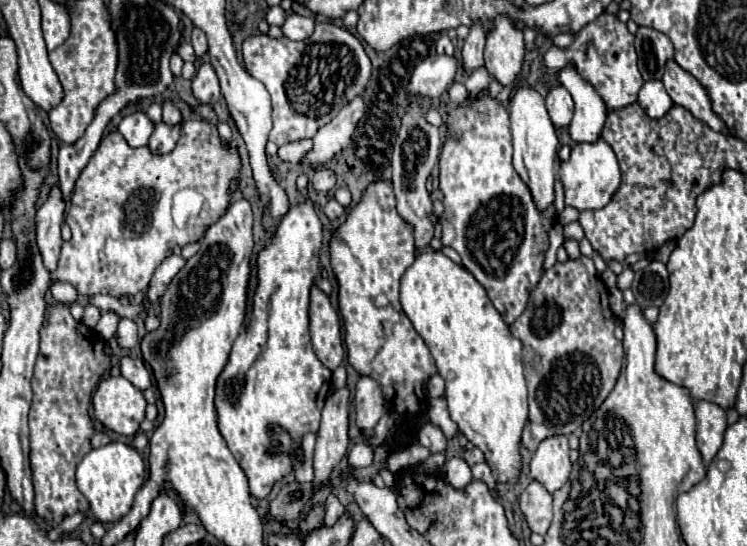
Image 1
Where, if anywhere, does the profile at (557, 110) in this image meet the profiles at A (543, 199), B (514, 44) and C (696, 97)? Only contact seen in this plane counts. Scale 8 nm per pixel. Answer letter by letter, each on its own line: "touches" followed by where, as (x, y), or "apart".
A: touches (548, 114)
B: apart
C: apart

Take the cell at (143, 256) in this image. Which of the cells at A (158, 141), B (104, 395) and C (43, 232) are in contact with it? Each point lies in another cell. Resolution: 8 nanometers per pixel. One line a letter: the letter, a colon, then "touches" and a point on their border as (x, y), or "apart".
A: touches (167, 152)
B: apart
C: touches (59, 258)

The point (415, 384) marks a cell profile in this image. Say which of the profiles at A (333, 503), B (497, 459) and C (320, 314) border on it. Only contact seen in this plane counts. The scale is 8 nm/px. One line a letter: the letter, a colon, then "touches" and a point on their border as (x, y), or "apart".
A: apart
B: touches (410, 319)
C: touches (342, 332)

